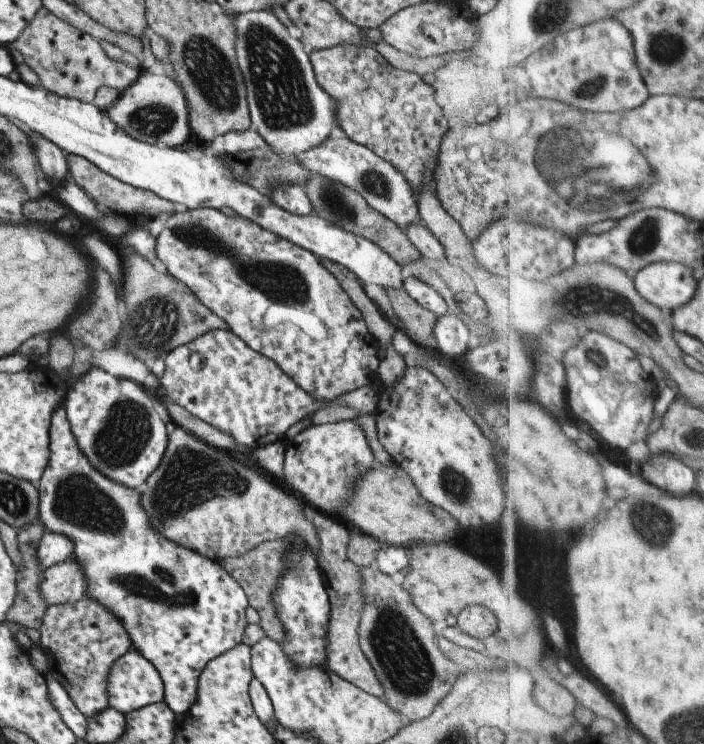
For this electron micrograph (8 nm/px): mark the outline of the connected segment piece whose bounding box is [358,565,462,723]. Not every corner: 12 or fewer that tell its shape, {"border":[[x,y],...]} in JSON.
{"border":[[360,567],[358,645],[412,723],[462,673],[400,581]]}

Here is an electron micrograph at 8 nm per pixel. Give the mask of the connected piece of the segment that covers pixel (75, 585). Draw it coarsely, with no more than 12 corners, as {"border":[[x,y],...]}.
{"border":[[71,558],[43,570],[47,606],[84,597],[84,576]]}

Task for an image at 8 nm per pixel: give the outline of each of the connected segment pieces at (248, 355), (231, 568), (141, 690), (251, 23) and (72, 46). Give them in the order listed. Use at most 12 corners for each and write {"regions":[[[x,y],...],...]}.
{"regions":[[[227,329],[166,352],[164,398],[237,449],[329,405],[374,413],[373,382],[302,391]],[[262,542],[219,563],[243,589],[264,636],[284,632],[270,590],[286,561],[285,542]],[[130,648],[109,669],[122,715],[162,700],[162,680]],[[269,11],[234,16],[251,129],[276,155],[316,147],[338,104]],[[43,6],[9,45],[41,87],[91,102],[142,70]]]}

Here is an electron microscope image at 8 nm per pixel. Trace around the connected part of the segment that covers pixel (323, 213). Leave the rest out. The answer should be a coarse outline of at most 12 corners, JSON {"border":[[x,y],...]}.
{"border":[[315,173],[313,214],[376,244],[400,266],[422,259],[401,228],[352,188]]}

